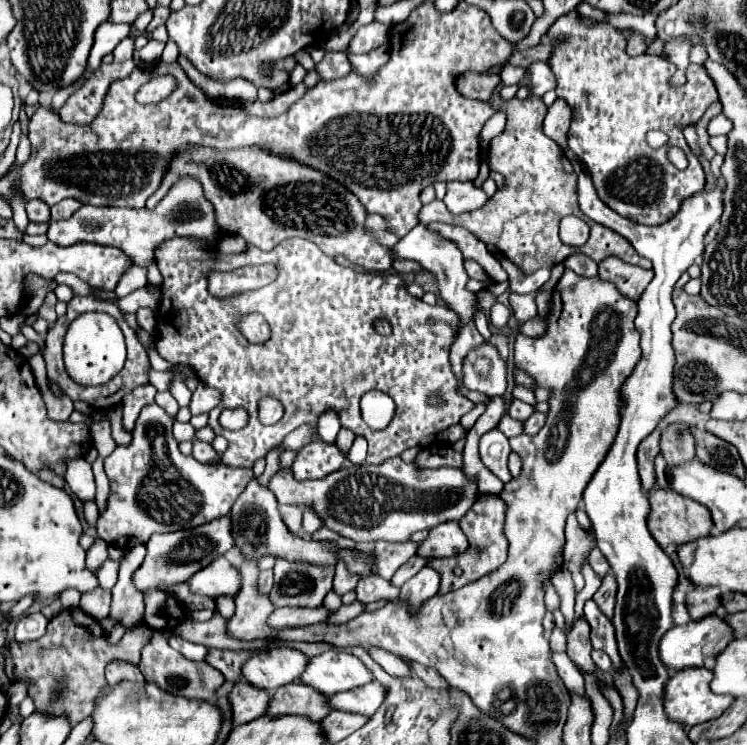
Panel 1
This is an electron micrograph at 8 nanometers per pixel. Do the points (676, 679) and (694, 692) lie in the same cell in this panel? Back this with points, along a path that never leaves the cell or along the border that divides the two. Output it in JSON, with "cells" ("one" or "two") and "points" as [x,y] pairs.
{"cells":"one","points":[[677,678]]}

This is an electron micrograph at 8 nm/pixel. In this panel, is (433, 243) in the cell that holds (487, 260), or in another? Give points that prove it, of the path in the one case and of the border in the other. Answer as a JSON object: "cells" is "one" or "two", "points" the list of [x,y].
{"cells":"two","points":[[430,225],[441,236],[447,237],[449,240],[455,241],[455,244],[458,244],[465,262]]}

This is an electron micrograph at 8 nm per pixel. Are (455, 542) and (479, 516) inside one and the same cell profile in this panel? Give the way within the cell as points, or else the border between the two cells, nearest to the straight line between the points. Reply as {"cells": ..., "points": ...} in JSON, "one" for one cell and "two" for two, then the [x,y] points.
{"cells":"two","points":[[432,559],[455,557],[464,554],[470,549],[469,541],[463,530],[461,530],[459,521]]}

